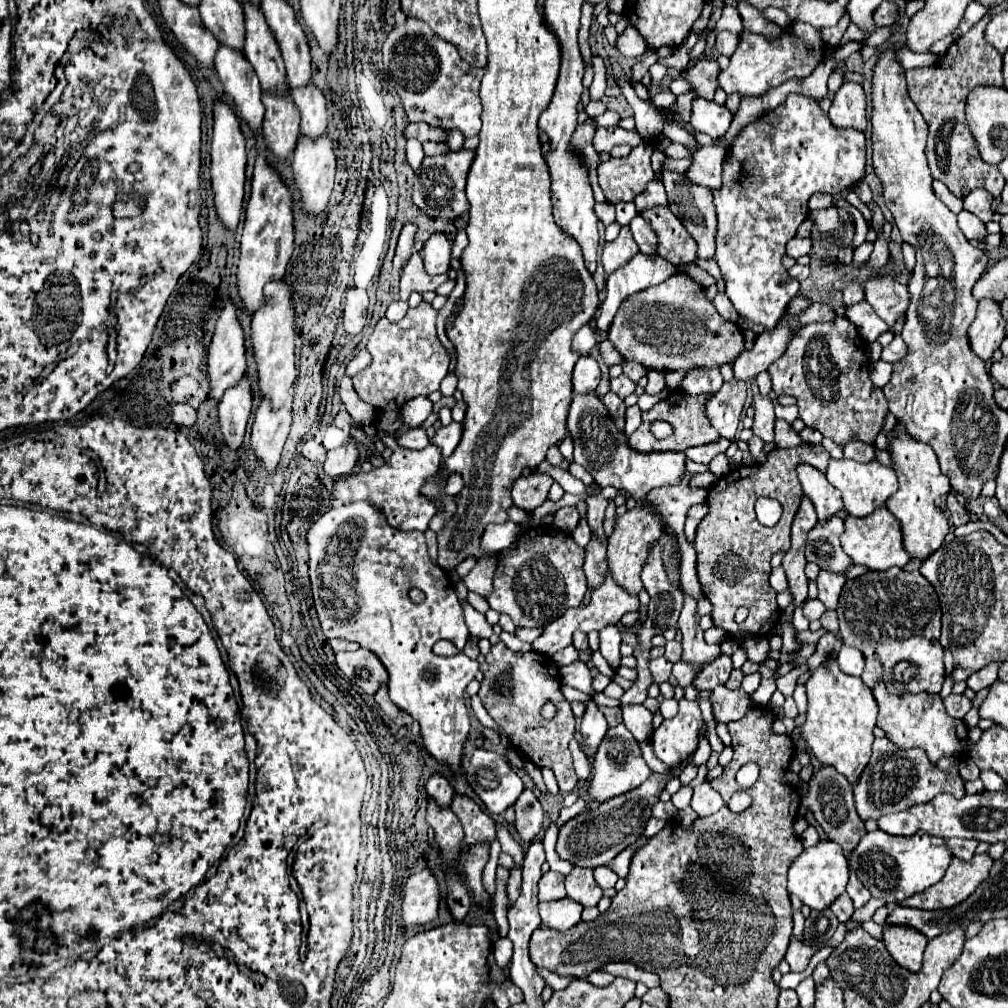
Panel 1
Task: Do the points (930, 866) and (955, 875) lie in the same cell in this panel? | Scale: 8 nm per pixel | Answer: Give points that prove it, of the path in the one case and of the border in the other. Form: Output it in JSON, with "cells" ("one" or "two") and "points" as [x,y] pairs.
{"cells":"two","points":[[901,905],[902,902],[907,901],[914,894],[922,893],[924,890],[934,886],[934,884],[937,884],[944,877],[953,856]]}

